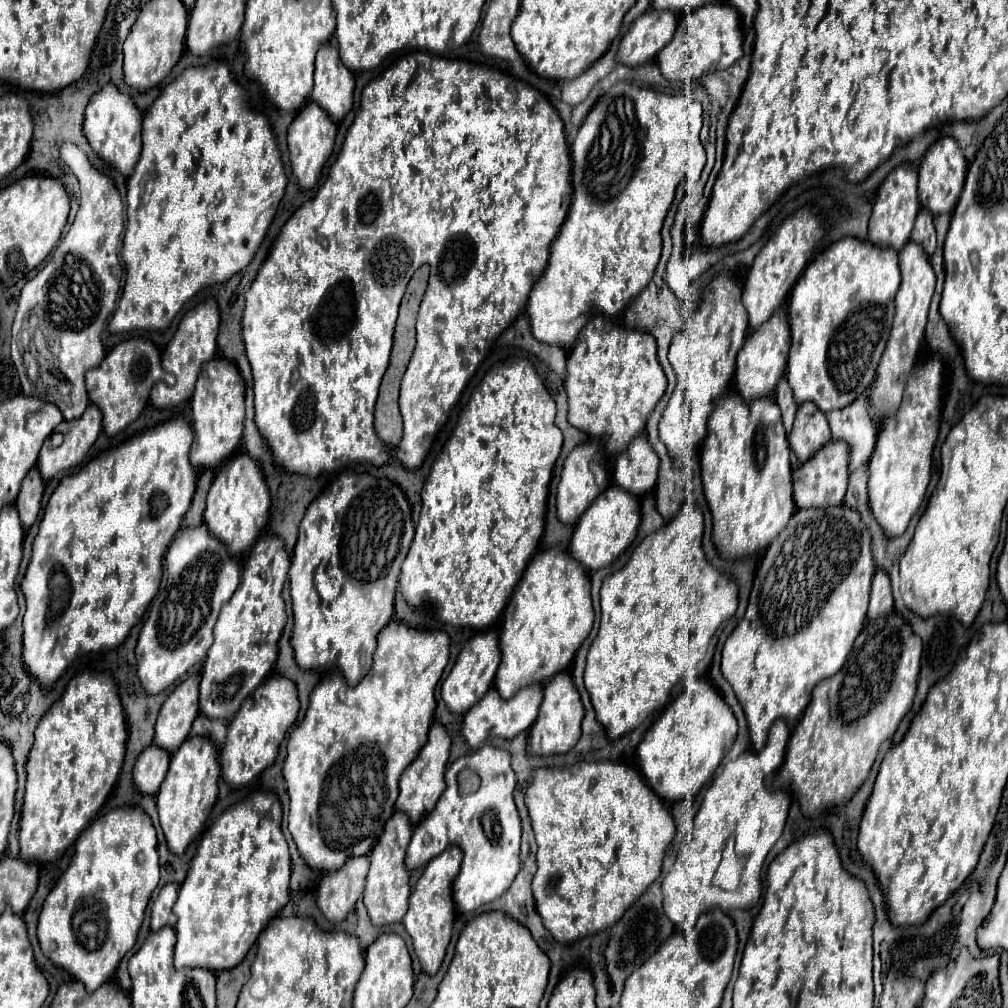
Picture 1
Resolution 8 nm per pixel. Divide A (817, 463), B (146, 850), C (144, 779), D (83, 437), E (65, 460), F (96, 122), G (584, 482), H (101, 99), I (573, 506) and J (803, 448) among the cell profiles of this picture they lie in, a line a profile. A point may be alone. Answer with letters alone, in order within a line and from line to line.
A
B
C
D E
F H
G I
J

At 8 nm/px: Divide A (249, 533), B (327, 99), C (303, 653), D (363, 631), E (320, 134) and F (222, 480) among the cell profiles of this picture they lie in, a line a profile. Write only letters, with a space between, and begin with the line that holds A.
A F
B
C D
E

